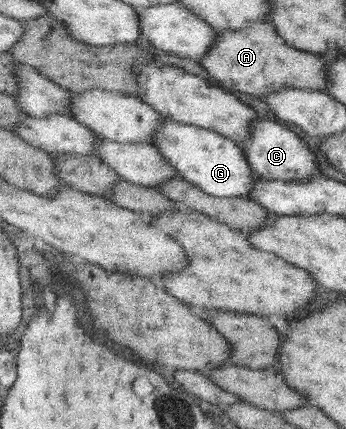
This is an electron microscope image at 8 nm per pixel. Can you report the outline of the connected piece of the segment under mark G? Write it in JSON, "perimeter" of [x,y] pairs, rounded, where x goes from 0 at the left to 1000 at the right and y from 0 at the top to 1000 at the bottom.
{"perimeter":[[[477,277],[454,303],[442,338],[462,347],[483,380],[517,399],[517,415],[572,431],[604,455],[720,462],[746,415],[751,422],[749,408],[720,385],[702,338],[616,303]]]}

